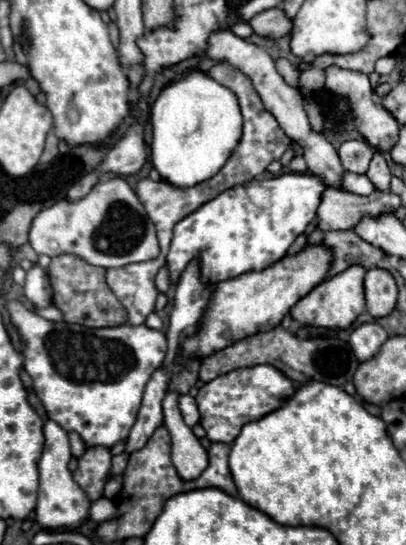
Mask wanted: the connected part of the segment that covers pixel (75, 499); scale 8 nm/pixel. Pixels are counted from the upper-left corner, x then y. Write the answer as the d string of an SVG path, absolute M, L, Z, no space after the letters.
M46 421L44 423L44 449L38 459L38 503L36 503L36 521L44 529L58 529L58 527L78 527L88 519L88 497L80 491L80 487L74 483L72 473L68 471L70 461L70 439L68 433L56 423Z

